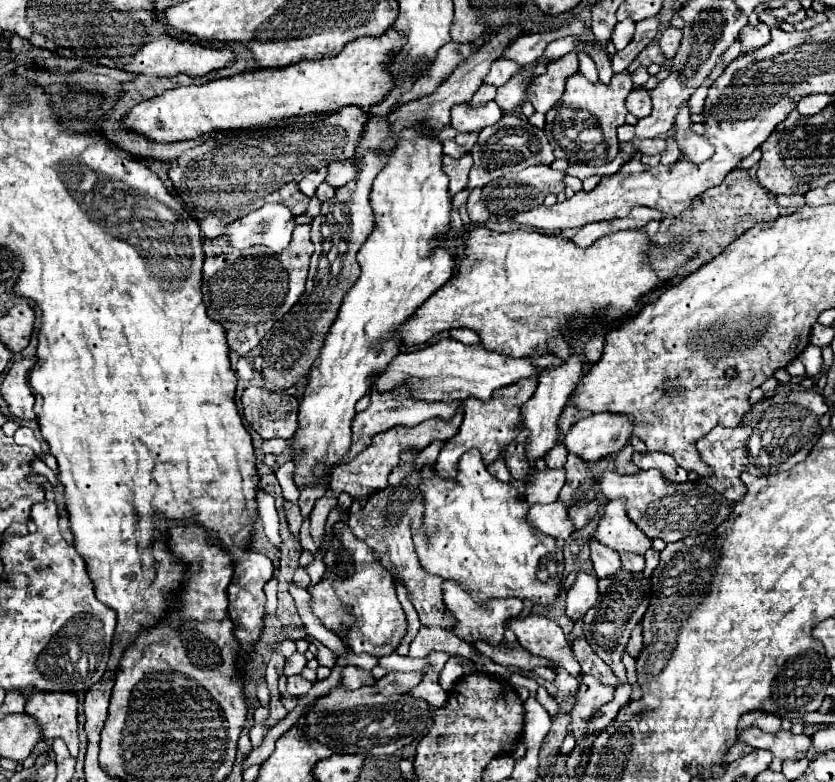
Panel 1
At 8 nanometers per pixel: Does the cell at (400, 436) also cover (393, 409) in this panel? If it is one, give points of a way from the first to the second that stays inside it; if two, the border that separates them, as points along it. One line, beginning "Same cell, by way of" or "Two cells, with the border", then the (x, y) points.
Two cells, with the border (364, 451), (369, 448), (375, 435), (379, 433), (390, 431), (398, 426), (415, 427), (415, 425), (427, 419), (437, 419)

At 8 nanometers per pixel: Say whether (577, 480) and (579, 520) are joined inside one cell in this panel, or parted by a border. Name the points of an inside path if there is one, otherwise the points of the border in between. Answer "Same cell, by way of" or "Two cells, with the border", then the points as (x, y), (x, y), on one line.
Two cells, with the border (568, 508), (587, 506), (589, 503), (598, 500)

